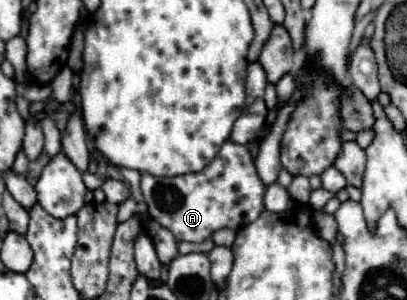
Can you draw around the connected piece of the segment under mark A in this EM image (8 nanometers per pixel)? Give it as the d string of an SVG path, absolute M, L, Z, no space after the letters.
M231 140L221 146L219 154L209 166L205 166L205 170L173 178L143 174L141 190L149 216L163 228L169 228L177 242L203 242L221 228L241 230L245 224L257 220L257 216L265 210L265 184L257 176L253 156L247 146L233 144Z

